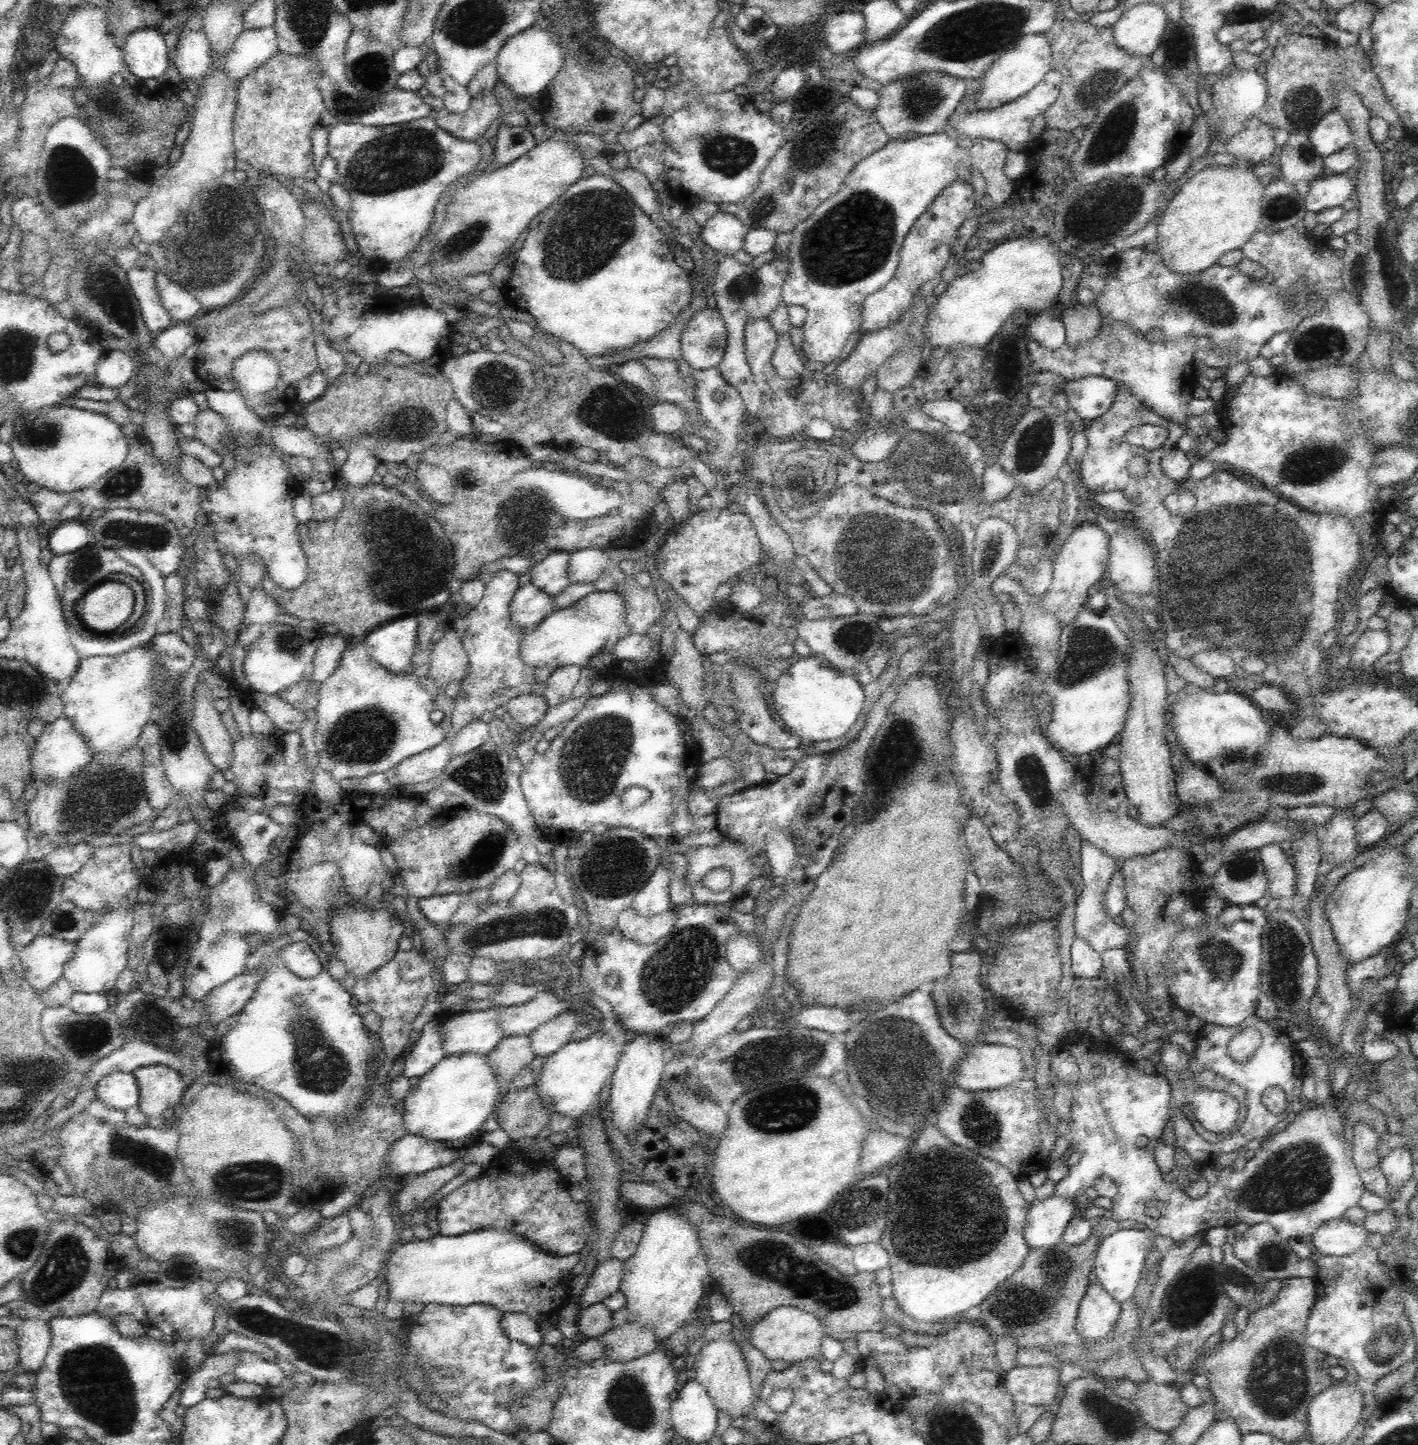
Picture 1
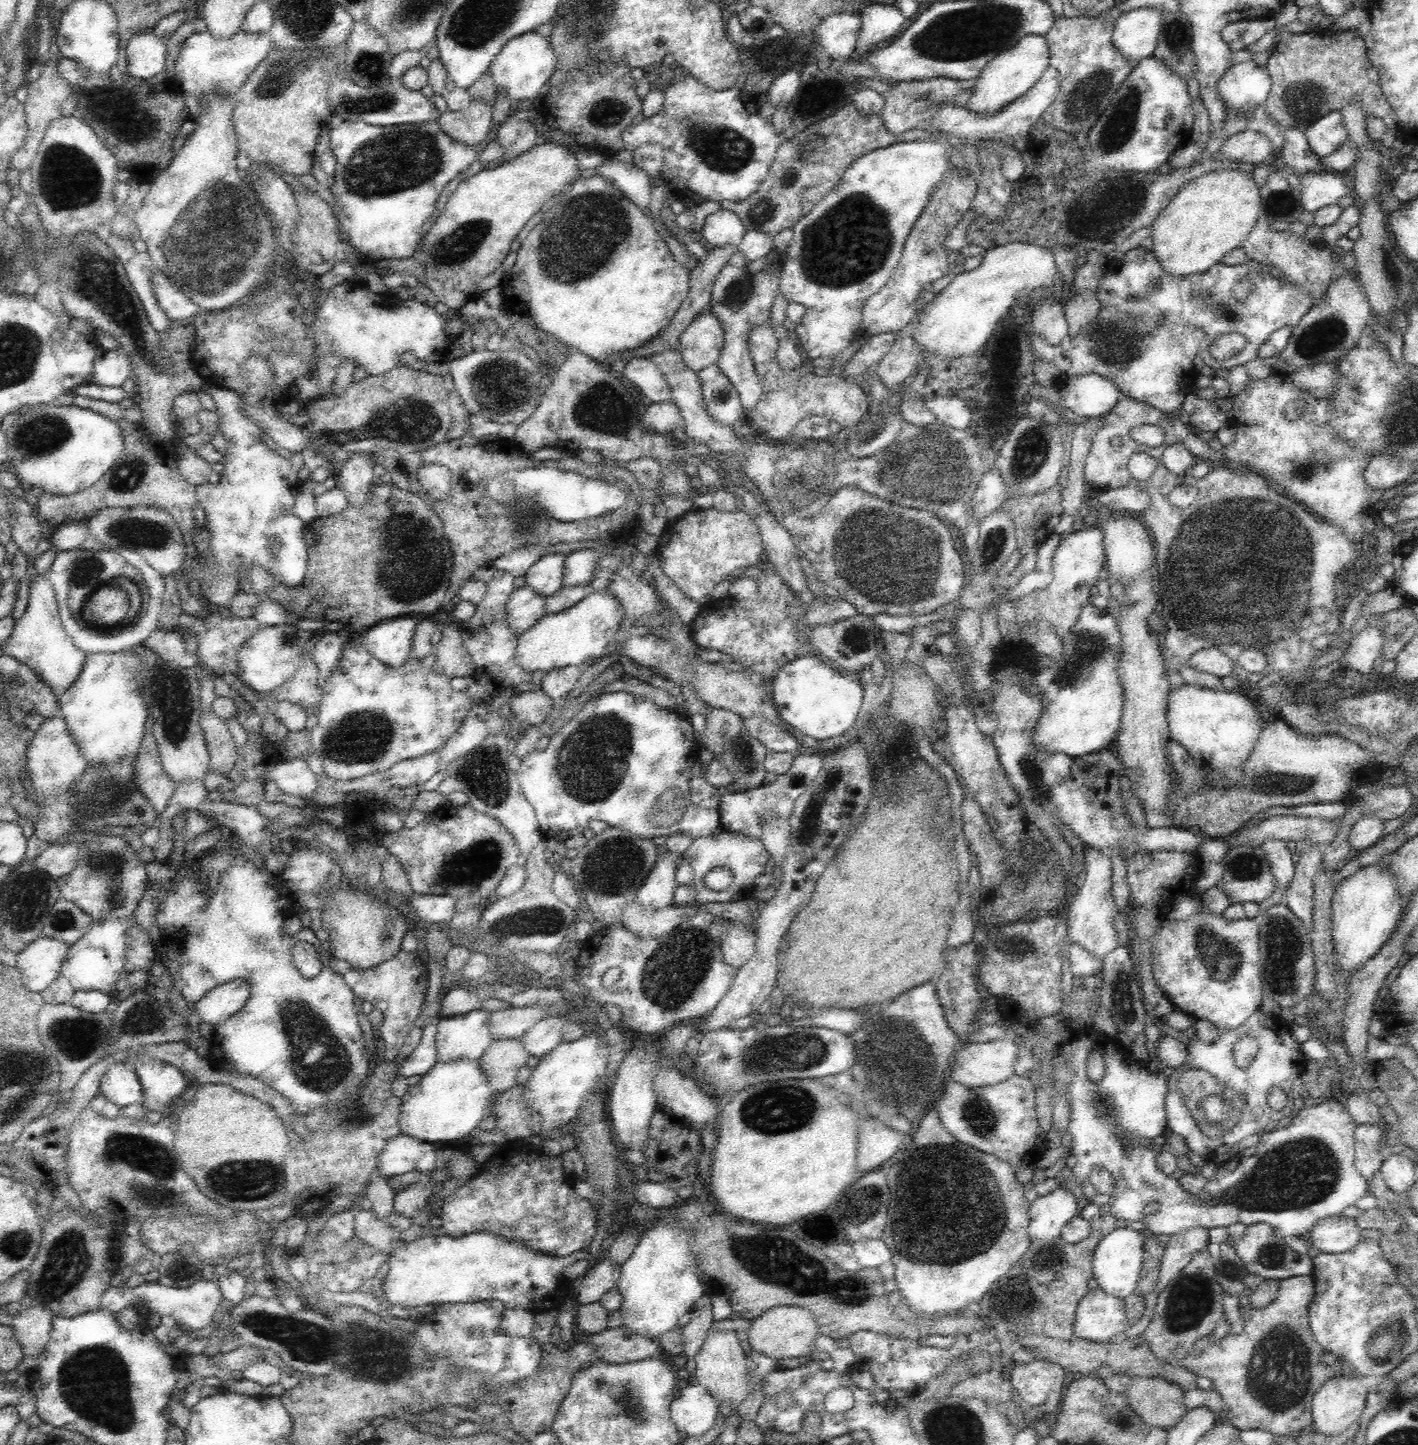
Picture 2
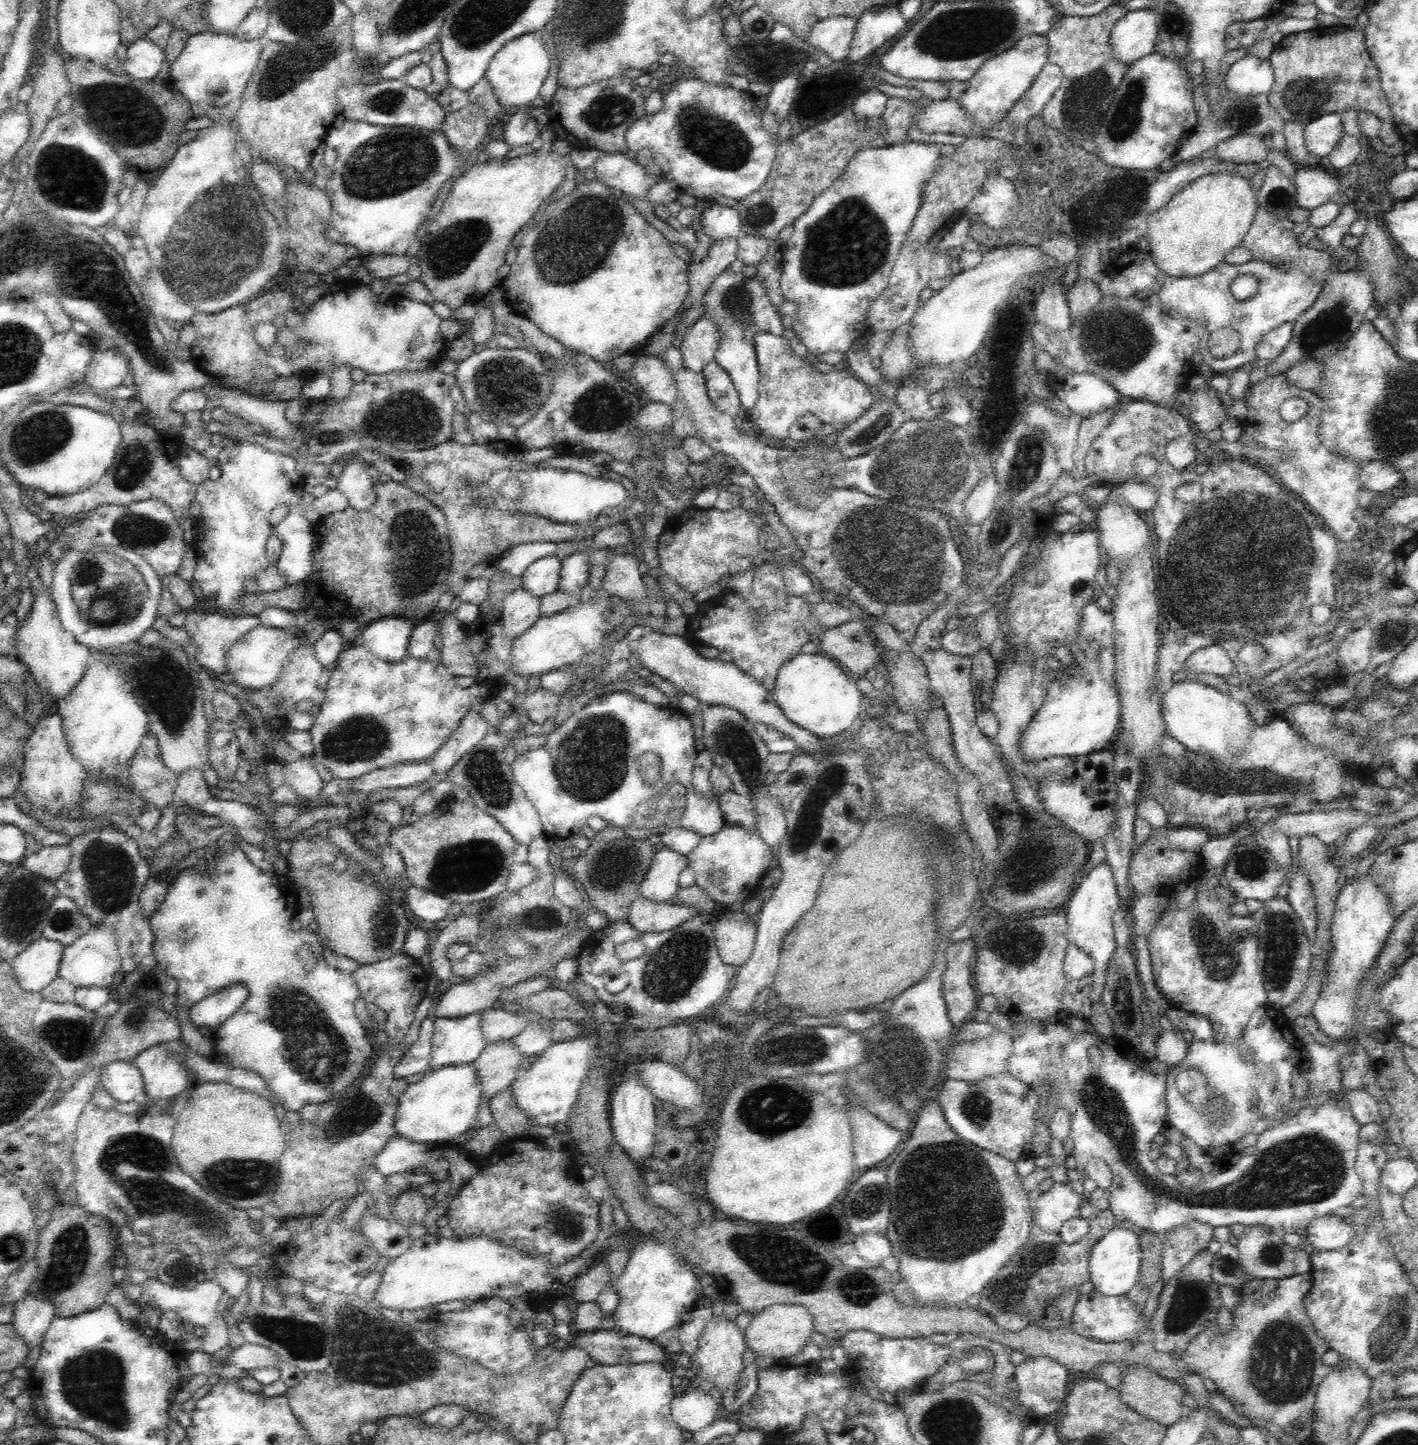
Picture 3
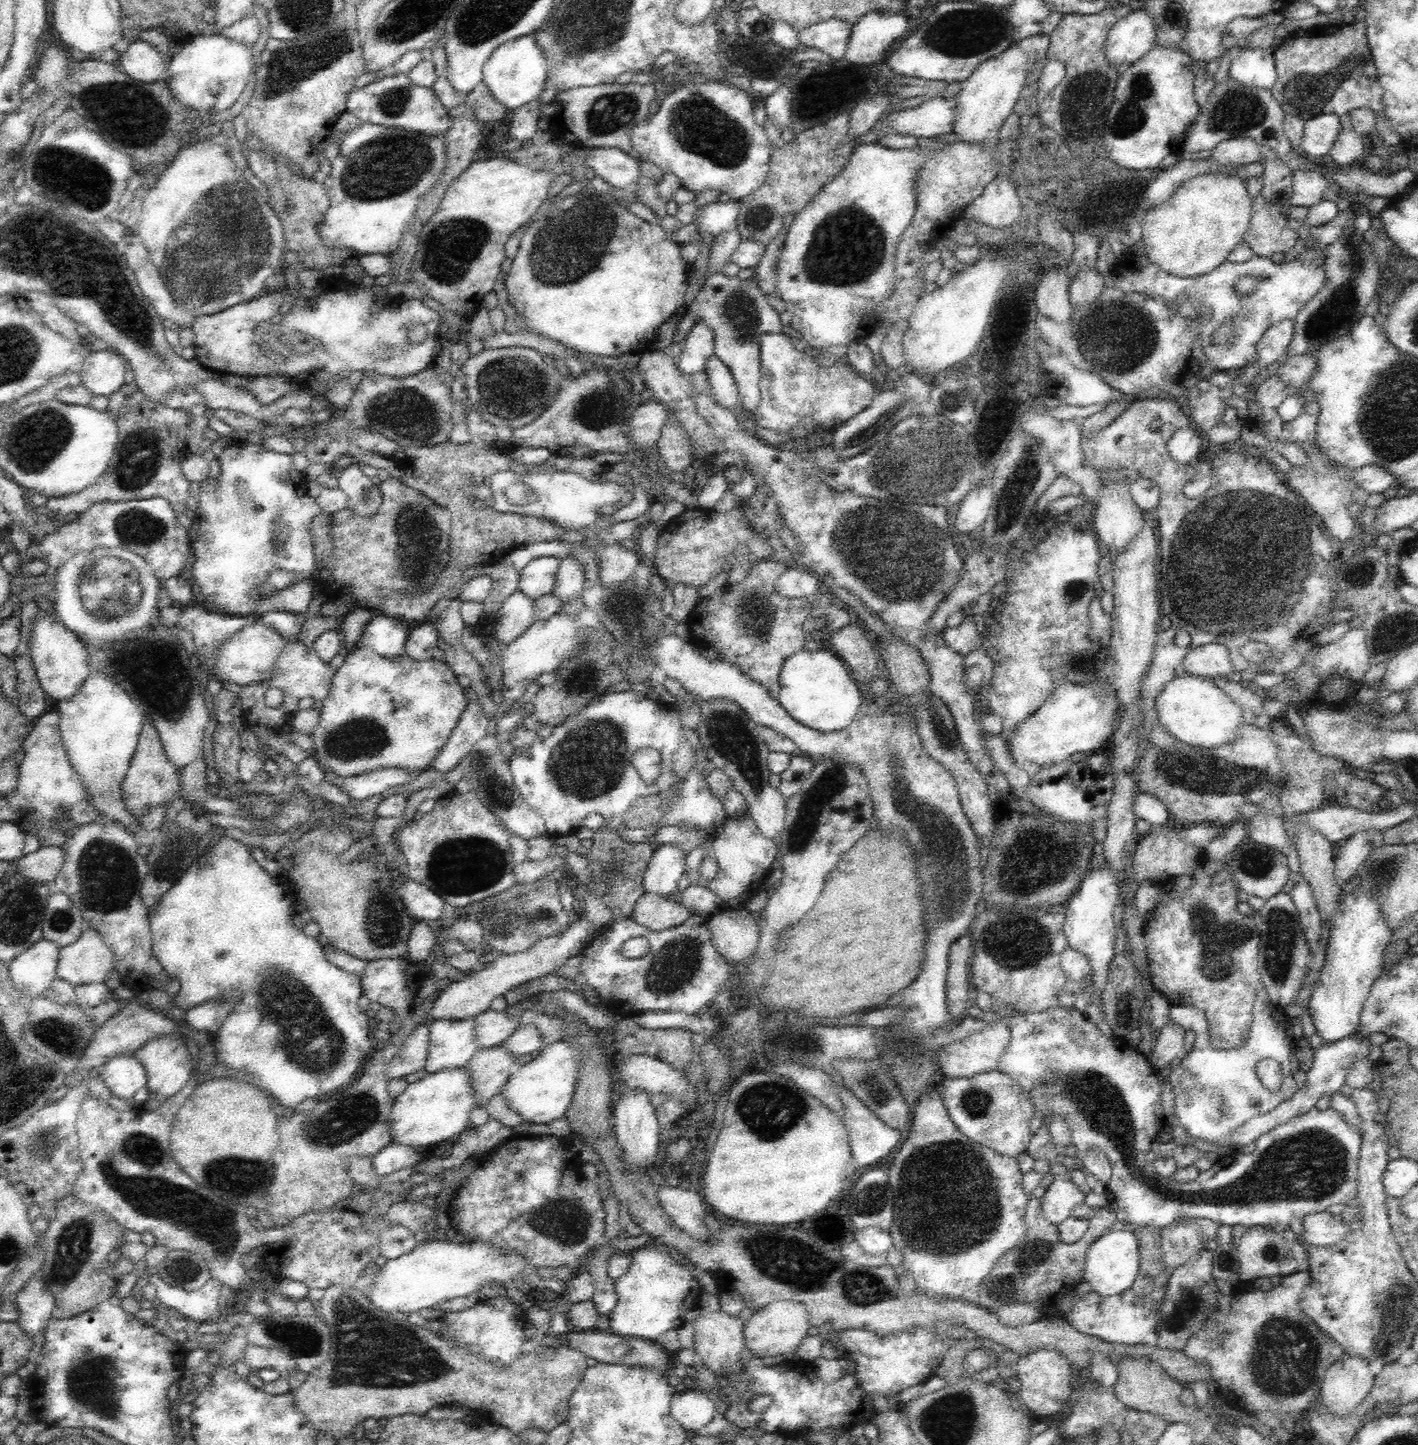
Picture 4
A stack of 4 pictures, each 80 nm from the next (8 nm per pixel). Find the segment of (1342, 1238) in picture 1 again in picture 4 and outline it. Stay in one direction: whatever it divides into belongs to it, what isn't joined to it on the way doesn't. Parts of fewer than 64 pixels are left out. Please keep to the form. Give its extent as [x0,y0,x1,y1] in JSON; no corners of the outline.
[1303,1211,1350,1246]

